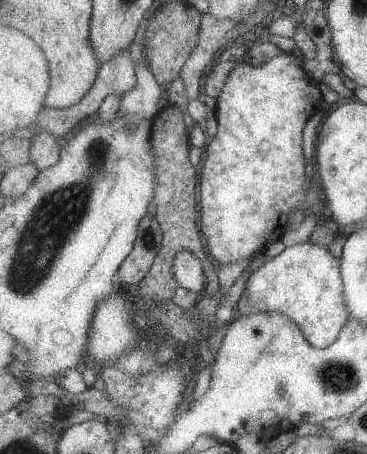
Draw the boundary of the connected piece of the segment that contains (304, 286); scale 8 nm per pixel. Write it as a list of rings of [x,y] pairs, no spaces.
[[[307,240],[304,243],[287,247],[285,252],[275,258],[268,259],[261,268],[251,274],[243,296],[239,298],[237,303],[238,314],[250,315],[265,311],[286,314],[301,327],[301,330],[304,330],[305,336],[313,346],[326,349],[340,337],[341,331],[350,320],[344,290],[341,258],[334,256],[328,247]]]

